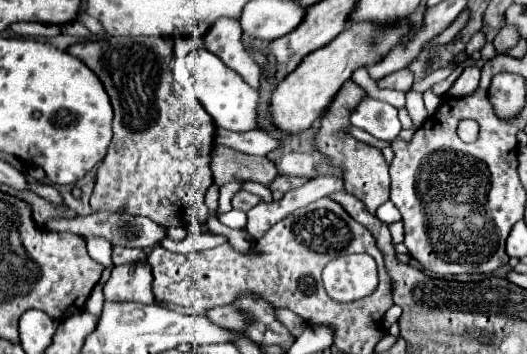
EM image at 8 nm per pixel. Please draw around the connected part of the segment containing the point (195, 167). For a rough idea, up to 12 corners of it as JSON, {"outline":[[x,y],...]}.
{"outline":[[171,38],[77,42],[113,140],[95,212],[207,220],[215,124]]}

